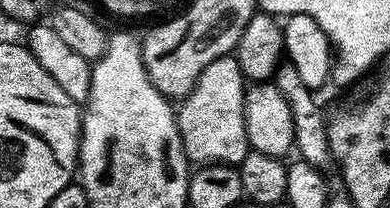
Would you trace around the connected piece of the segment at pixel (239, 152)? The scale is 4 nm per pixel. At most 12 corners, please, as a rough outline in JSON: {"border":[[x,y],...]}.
{"border":[[235,56],[206,66],[176,110],[189,163],[250,153]]}

